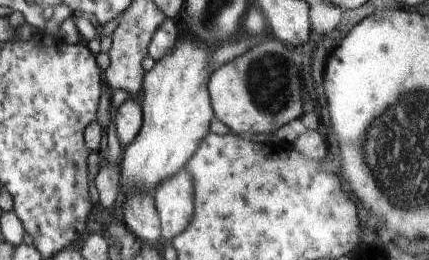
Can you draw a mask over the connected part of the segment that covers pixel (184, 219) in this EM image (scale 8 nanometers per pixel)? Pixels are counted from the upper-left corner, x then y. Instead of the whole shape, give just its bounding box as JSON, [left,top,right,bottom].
[153,168,194,239]

